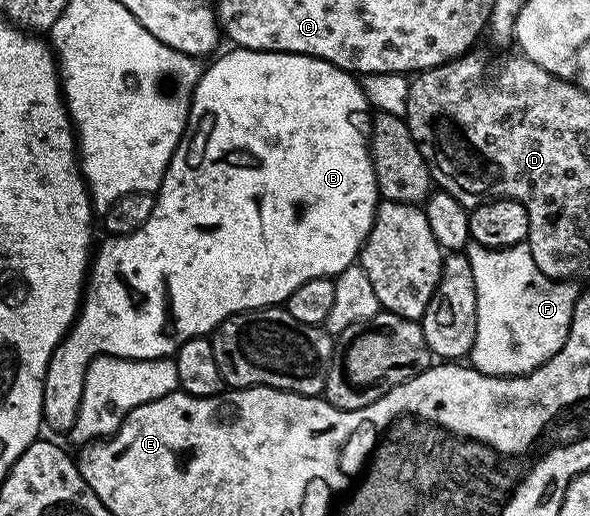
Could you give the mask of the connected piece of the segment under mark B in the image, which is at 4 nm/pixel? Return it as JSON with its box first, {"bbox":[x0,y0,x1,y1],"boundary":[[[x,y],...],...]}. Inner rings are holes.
{"bbox":[42,47,378,433],"boundary":[[[233,47],[232,52],[228,52],[225,56],[217,55],[209,68],[205,67],[200,74],[200,80],[196,84],[196,89],[192,95],[192,110],[188,113],[188,126],[184,130],[184,136],[180,139],[180,144],[176,148],[176,153],[172,155],[172,162],[169,164],[166,174],[160,183],[159,192],[155,193],[156,205],[154,206],[154,214],[150,214],[150,218],[146,218],[146,222],[138,230],[134,230],[125,236],[108,236],[105,244],[95,249],[94,255],[90,260],[90,275],[86,280],[86,291],[82,297],[82,307],[76,317],[76,323],[72,325],[67,336],[61,340],[60,345],[54,350],[54,354],[50,358],[50,362],[46,366],[46,374],[44,375],[44,397],[42,398],[42,410],[44,411],[43,427],[45,429],[53,428],[56,432],[71,433],[76,415],[80,409],[82,402],[82,390],[84,389],[84,375],[88,369],[88,364],[97,356],[117,356],[123,360],[163,360],[175,354],[187,340],[193,340],[199,336],[208,336],[216,331],[216,327],[226,318],[230,318],[239,312],[253,312],[255,308],[271,308],[273,306],[283,305],[290,298],[290,294],[294,294],[294,290],[298,290],[298,286],[302,286],[302,282],[310,282],[310,278],[322,278],[330,276],[335,278],[342,270],[346,270],[349,266],[357,263],[360,249],[364,246],[364,239],[370,234],[372,223],[376,221],[376,205],[378,203],[378,189],[376,186],[376,175],[374,174],[374,166],[372,165],[372,153],[370,151],[370,140],[356,123],[360,120],[360,115],[364,111],[369,111],[370,105],[366,94],[363,93],[361,81],[357,79],[353,73],[342,70],[338,66],[334,66],[330,62],[320,60],[316,56],[299,56],[293,52],[259,52],[258,50],[250,50],[249,48]]]}

